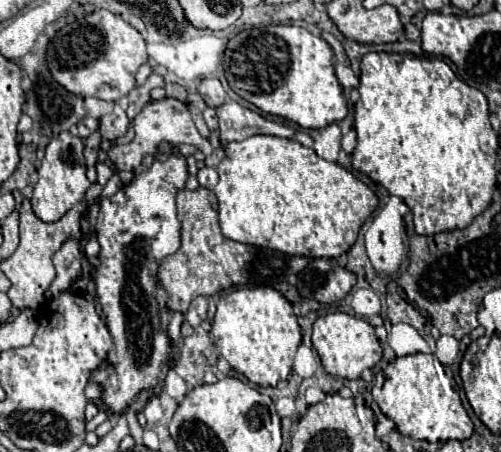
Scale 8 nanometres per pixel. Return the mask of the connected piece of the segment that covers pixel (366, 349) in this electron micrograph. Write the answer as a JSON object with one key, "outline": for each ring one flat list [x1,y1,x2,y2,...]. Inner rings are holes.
{"outline":[[330,313,330,315,318,317,314,321,312,343,322,359,326,373,334,377,358,379,366,367,372,369,382,359,382,345,374,333,374,327,366,319,360,319,348,313]]}

